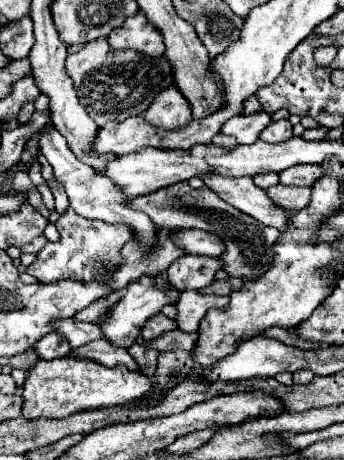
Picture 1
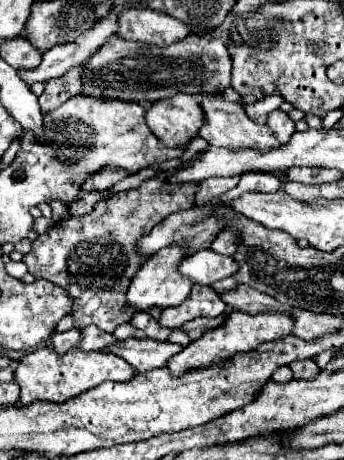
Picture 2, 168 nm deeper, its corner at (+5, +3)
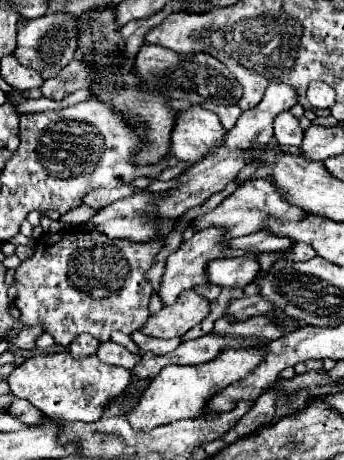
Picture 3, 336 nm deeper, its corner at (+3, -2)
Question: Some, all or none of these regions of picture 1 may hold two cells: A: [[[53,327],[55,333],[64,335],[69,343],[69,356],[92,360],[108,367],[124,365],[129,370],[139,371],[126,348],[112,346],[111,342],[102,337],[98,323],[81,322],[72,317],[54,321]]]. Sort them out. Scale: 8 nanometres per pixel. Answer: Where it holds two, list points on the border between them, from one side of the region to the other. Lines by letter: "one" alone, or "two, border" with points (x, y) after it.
A: two, border (101, 337), (86, 343), (71, 349)

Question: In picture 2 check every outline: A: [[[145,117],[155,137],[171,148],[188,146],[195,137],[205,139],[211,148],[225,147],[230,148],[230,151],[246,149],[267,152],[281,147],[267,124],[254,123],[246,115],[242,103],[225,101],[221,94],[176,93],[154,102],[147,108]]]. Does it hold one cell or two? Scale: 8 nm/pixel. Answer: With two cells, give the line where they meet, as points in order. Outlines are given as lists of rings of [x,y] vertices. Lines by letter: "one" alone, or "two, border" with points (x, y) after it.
A: two, border (198, 95), (203, 116), (202, 125), (198, 131), (199, 136)

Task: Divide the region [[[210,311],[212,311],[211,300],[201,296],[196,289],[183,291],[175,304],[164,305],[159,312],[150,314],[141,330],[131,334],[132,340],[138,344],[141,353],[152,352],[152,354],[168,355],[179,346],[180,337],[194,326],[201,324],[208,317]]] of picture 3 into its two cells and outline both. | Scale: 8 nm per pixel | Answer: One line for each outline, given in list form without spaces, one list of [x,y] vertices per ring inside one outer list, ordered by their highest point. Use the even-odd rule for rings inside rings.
[[[189,289],[180,293],[175,304],[164,305],[159,312],[150,314],[150,317],[148,317],[148,320],[141,328],[141,332],[148,336],[163,339],[181,337],[184,333],[189,332],[191,328],[194,328],[194,326],[201,324],[208,317],[210,311],[212,311],[211,300],[201,296],[199,292],[196,292],[196,289]]]
[[[141,330],[134,331],[131,334],[132,340],[138,344],[141,353],[152,352],[152,354],[168,355],[169,352],[176,350],[180,344],[180,337],[163,339],[154,336],[148,336]]]

